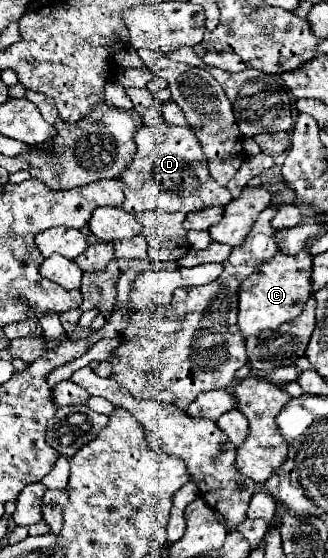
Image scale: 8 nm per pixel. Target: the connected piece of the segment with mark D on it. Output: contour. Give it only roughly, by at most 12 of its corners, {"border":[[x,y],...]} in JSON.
{"border":[[145,126],[127,212],[227,206],[189,126]]}

